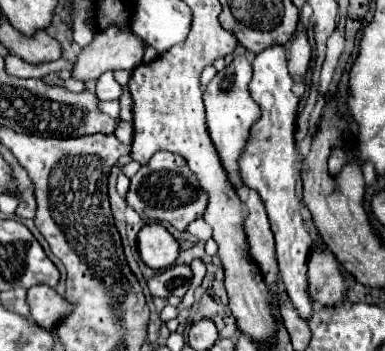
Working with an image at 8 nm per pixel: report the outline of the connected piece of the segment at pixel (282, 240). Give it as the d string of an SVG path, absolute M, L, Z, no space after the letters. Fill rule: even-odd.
M270 46L254 56L252 60L254 76L248 84L250 96L260 106L262 116L258 126L252 128L248 146L244 150L244 156L240 158L240 172L242 182L248 188L258 190L258 194L264 200L270 226L276 238L276 260L280 270L280 282L284 284L286 296L298 316L302 320L310 320L312 316L312 300L306 292L308 276L306 276L306 262L308 252L312 246L310 234L304 230L302 216L298 212L298 198L296 198L296 174L298 174L298 160L302 158L294 148L294 124L296 124L296 110L298 110L298 98L292 94L292 78L286 68L286 54L282 46Z

